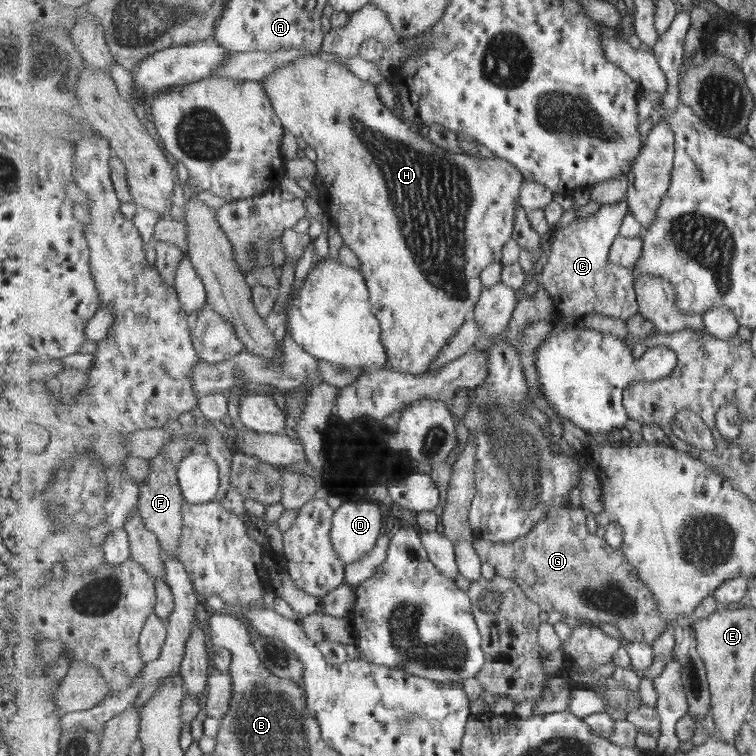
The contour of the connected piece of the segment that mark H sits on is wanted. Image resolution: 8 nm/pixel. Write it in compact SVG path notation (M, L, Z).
M309 56L307 59L297 60L273 71L273 74L269 74L268 78L261 82L264 82L266 86L268 96L284 128L287 128L293 136L303 138L306 144L316 152L317 158L314 164L317 167L317 174L314 182L318 191L317 200L320 201L324 214L331 218L332 225L339 231L344 245L352 248L359 257L361 262L359 269L366 277L371 307L381 323L383 345L387 349L389 367L412 375L430 372L431 363L439 357L445 344L449 343L449 339L463 327L463 323L467 322L467 318L473 314L479 303L484 289L481 280L483 269L490 264L501 262L503 246L512 238L515 230L517 205L521 205L521 187L523 187L523 181L526 180L525 176L511 162L497 158L495 155L490 158L473 158L473 156L463 156L463 154L449 154L445 148L435 148L431 150L429 180L427 180L427 148L430 147L431 140L418 134L417 128L409 126L409 123L405 123L401 116L396 117L395 112L381 102L375 84L358 78L355 73L340 63Z

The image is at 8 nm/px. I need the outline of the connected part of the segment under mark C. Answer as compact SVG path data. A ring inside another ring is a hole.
M623 200L602 205L589 217L554 230L545 262L539 269L539 279L549 290L556 311L573 316L577 321L587 314L602 314L627 322L639 313L633 269L611 262L611 247L620 234L624 218L630 213L629 200Z

